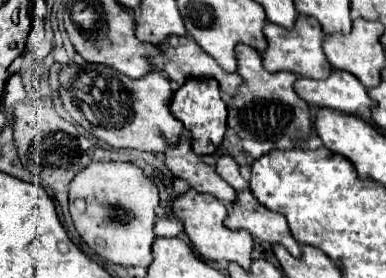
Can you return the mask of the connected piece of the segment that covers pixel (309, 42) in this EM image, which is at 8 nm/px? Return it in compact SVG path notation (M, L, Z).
M297 16L295 28L293 30L285 30L277 24L267 24L265 26L265 36L267 36L267 50L261 54L263 56L263 66L267 72L293 72L299 78L313 78L313 80L325 80L327 76L331 76L333 68L325 58L323 52L323 30L321 24L315 18L309 16Z

